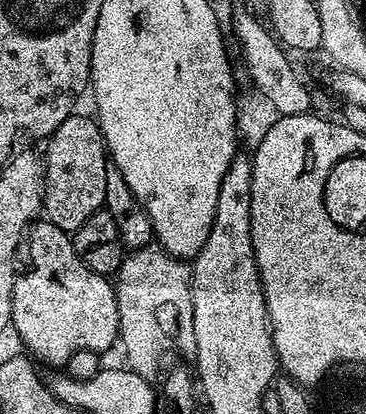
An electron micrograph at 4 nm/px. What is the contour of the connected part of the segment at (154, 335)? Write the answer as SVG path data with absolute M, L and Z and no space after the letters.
M156 244L132 251L121 263L115 275L115 289L121 329L119 346L125 349L128 369L153 380L157 373L162 373L165 358L172 354L187 360L194 357L192 288L190 263L171 256Z

